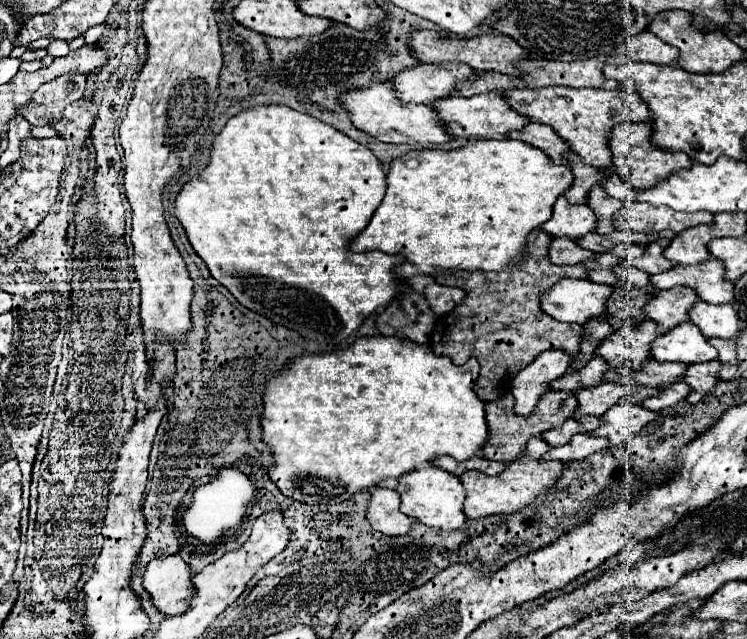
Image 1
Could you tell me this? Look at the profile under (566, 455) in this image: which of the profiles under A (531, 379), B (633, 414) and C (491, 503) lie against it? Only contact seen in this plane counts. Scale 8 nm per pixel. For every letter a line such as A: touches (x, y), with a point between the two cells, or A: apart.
A: apart
B: touches (602, 436)
C: touches (551, 459)

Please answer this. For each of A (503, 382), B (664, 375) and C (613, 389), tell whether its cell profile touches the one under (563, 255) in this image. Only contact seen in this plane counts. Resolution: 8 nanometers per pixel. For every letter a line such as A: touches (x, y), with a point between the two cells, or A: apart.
A: touches (558, 264)
B: apart
C: apart

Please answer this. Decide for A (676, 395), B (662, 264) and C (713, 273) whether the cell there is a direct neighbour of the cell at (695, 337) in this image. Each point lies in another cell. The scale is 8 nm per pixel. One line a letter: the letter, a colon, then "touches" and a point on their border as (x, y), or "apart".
A: apart
B: apart
C: apart

